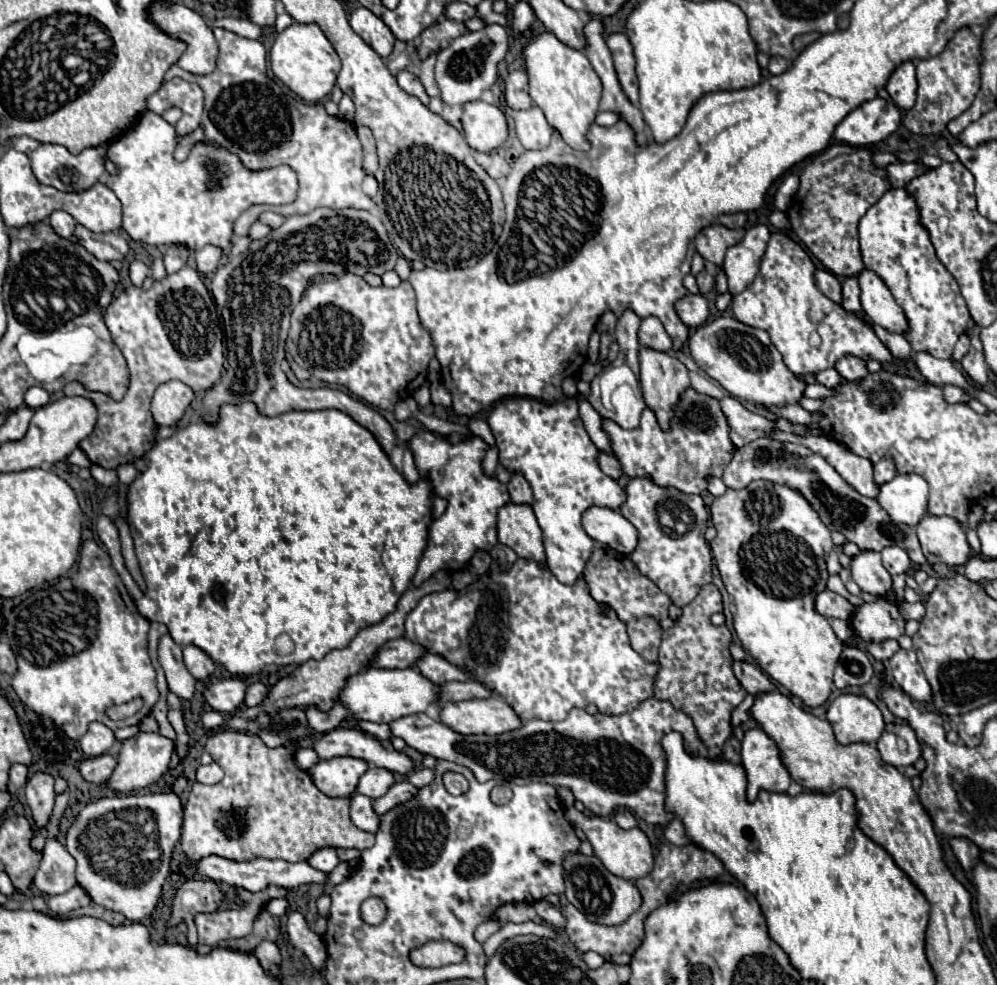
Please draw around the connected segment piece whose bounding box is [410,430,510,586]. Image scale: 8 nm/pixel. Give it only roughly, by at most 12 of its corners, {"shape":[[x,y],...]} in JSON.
{"shape":[[478,436],[410,440],[420,478],[448,502],[412,580],[466,568],[498,544],[506,484]]}

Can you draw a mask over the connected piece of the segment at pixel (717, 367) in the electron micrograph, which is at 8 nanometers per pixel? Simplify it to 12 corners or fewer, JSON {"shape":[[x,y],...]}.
{"shape":[[720,316],[688,338],[740,400],[796,404],[806,384],[764,330]]}

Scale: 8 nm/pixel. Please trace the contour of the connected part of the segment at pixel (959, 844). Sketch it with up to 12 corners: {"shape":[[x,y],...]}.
{"shape":[[950,838],[956,858],[970,872],[980,848],[968,838]]}

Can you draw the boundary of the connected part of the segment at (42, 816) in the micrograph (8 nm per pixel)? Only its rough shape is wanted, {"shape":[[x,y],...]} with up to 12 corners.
{"shape":[[34,774],[26,784],[32,810],[32,848],[42,852],[54,806],[54,778]]}

